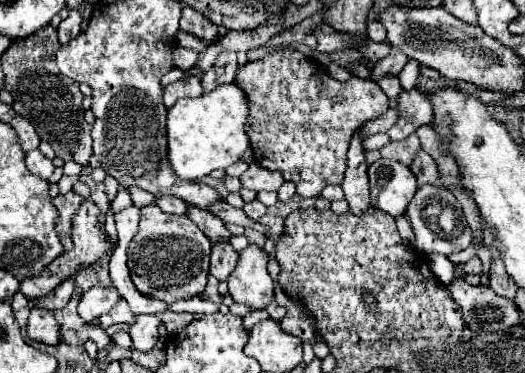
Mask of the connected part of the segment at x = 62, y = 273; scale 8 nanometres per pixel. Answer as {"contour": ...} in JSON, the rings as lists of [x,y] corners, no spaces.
{"contour":[[[84,199],[76,217],[72,219],[72,241],[74,247],[66,253],[62,253],[56,261],[52,261],[52,265],[48,265],[48,269],[44,269],[44,273],[40,277],[32,277],[32,281],[22,281],[20,283],[20,291],[28,297],[28,301],[32,299],[40,299],[46,297],[48,293],[52,293],[52,289],[56,289],[58,285],[62,285],[66,279],[74,279],[84,267],[92,267],[96,265],[102,257],[108,257],[114,251],[114,243],[110,239],[110,235],[102,229],[102,225],[98,223],[100,217],[100,209],[92,199]]]}

